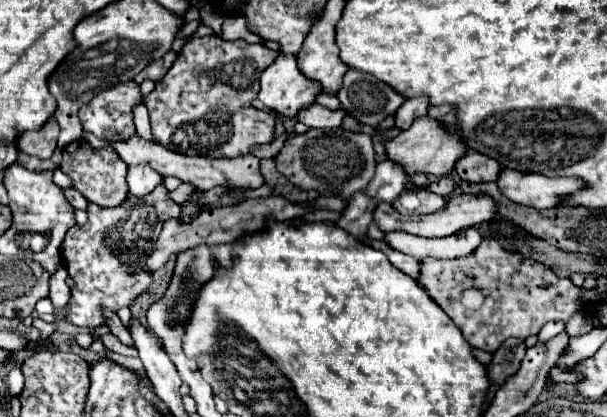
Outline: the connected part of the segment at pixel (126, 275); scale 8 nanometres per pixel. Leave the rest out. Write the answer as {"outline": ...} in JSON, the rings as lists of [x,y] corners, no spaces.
{"outline":[[[94,203],[88,205],[88,221],[82,227],[72,227],[66,233],[62,243],[62,259],[68,267],[70,277],[74,279],[72,299],[70,299],[70,315],[68,321],[82,329],[96,329],[104,323],[102,307],[110,311],[118,311],[120,307],[130,307],[134,297],[148,291],[152,285],[150,273],[144,269],[148,247],[152,241],[154,227],[148,217],[136,217],[136,225],[146,225],[142,229],[128,229],[134,213],[130,213],[130,203],[122,203],[118,207],[106,209]]]}

